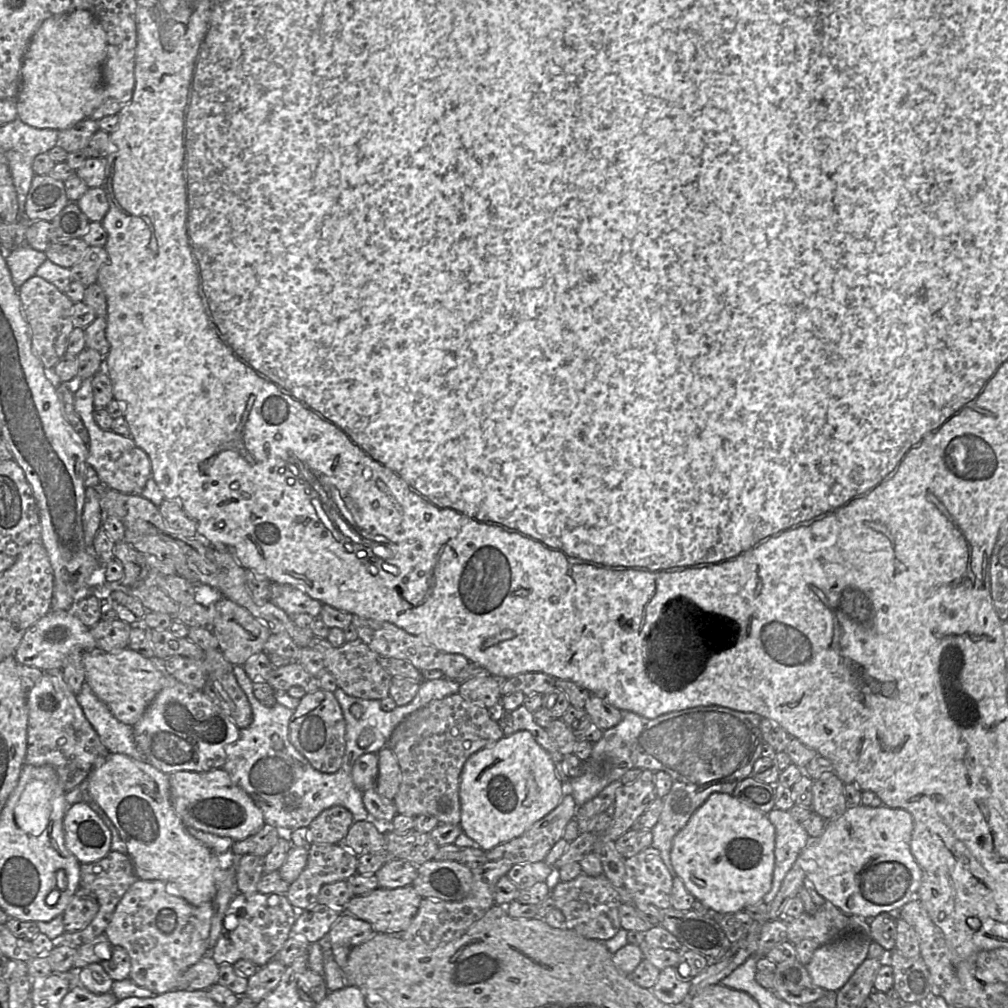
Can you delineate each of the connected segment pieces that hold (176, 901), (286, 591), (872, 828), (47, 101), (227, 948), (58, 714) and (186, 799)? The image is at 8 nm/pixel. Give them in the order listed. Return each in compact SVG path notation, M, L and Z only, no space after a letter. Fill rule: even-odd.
M136 880L117 904L104 934L112 946L124 948L131 960L129 978L138 986L156 995L177 989L183 973L208 953L208 938L213 916L212 902L194 906L185 899L170 894L161 880Z
M272 583L271 600L291 617L300 613L318 618L322 603L291 585Z
M885 805L871 807L871 806L849 806L845 812L834 820L827 820L822 834L818 838L808 838L808 843L801 850L796 859L804 870L807 882L811 884L815 890L847 915L858 916L862 919L872 919L880 913L897 913L905 904L918 896L918 890L922 881L922 871L911 853L911 838L913 832L913 817L903 808L891 808Z
M78 9L46 19L33 35L24 55L21 86L16 101L17 117L34 128L64 130L91 114L103 101L103 63L106 56L106 33L88 10Z
M238 893L230 902L220 936L210 951L210 956L220 966L233 965L238 960L246 959L258 968L276 959L286 940L292 934L292 927L298 917L298 910L289 902L286 895Z
M62 669L44 671L42 678L28 690L28 748L25 762L34 766L49 765L58 775L67 793L87 778L110 752L86 719L75 695L67 685Z
M222 768L207 772L181 770L172 772L168 777L172 806L186 827L193 827L204 832L229 837L234 841L238 841L256 834L265 825L261 809L243 789L232 782L228 773Z

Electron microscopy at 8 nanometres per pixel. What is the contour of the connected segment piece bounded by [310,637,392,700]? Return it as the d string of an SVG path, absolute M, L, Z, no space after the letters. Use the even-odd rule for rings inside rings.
M313 637L310 648L321 654L325 670L334 676L338 687L347 695L363 700L382 700L389 696L392 676L380 664L382 656L372 651L359 638L346 642L341 647L334 647L327 639Z

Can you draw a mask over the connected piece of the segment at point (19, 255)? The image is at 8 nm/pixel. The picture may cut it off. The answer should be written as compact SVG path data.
M29 245L6 252L6 263L15 287L19 289L25 281L36 275L36 270L46 259L45 252Z

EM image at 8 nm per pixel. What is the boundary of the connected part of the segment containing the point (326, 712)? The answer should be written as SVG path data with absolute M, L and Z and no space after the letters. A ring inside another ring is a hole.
M319 688L300 699L290 718L289 740L313 768L322 773L335 773L340 769L345 754L345 730L345 719L334 693Z

